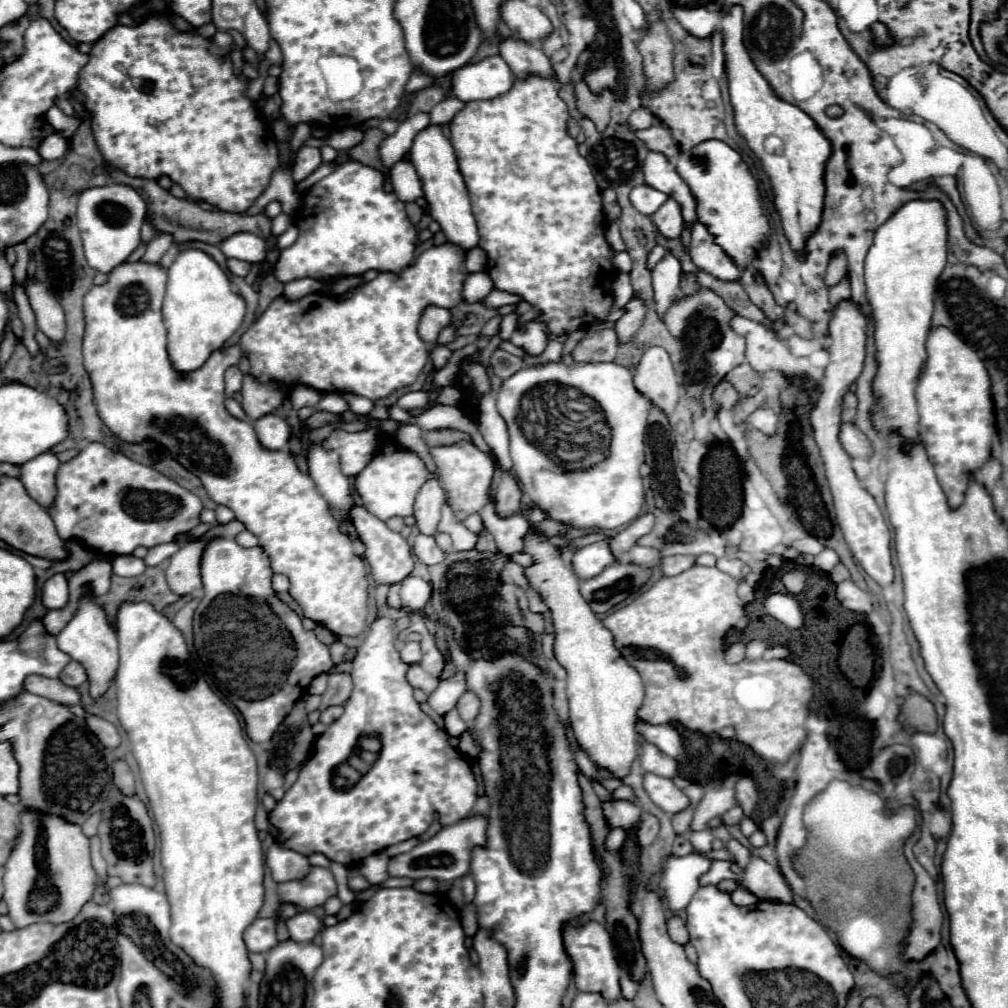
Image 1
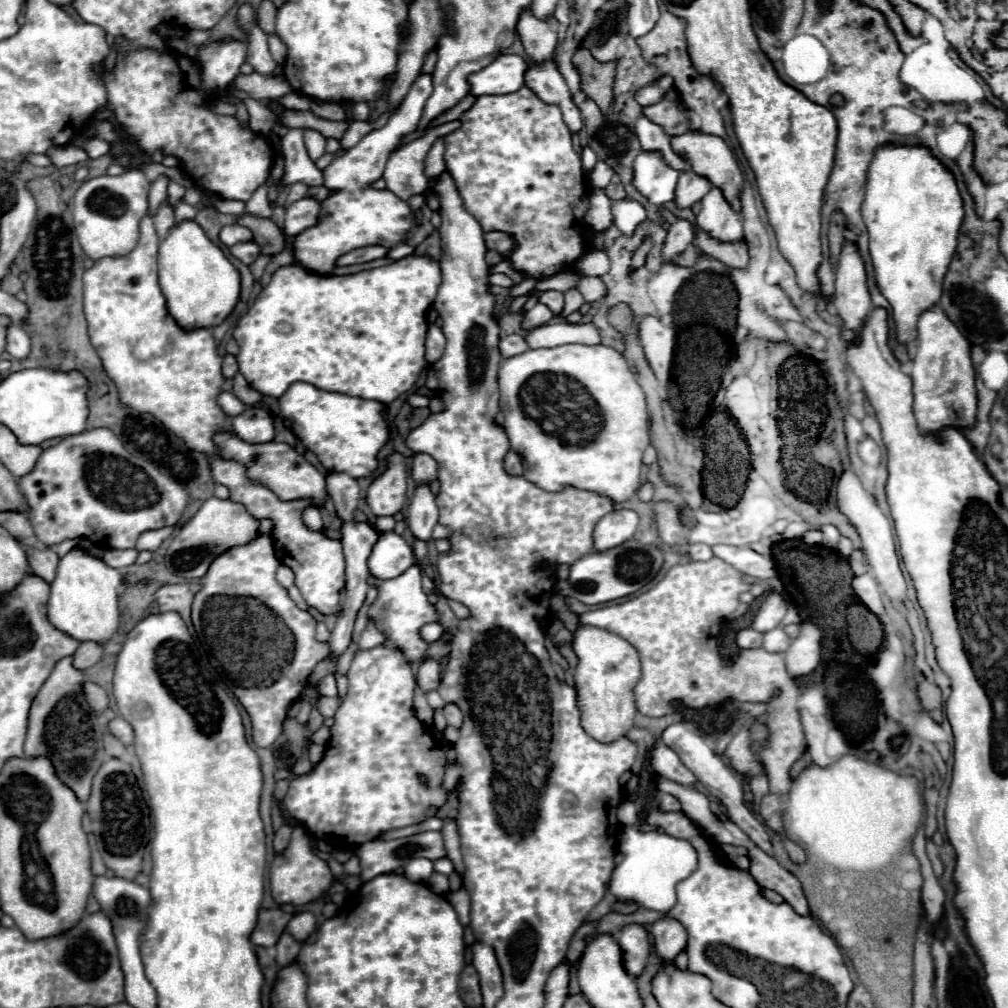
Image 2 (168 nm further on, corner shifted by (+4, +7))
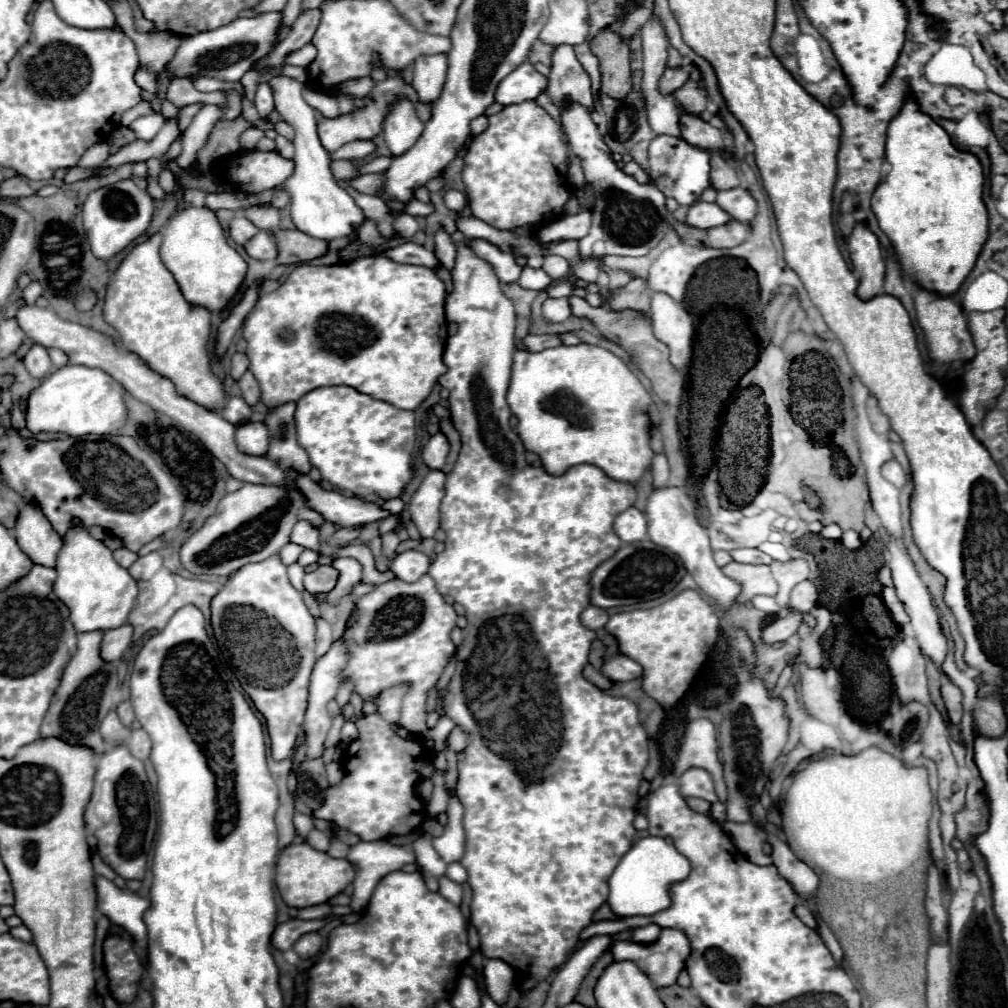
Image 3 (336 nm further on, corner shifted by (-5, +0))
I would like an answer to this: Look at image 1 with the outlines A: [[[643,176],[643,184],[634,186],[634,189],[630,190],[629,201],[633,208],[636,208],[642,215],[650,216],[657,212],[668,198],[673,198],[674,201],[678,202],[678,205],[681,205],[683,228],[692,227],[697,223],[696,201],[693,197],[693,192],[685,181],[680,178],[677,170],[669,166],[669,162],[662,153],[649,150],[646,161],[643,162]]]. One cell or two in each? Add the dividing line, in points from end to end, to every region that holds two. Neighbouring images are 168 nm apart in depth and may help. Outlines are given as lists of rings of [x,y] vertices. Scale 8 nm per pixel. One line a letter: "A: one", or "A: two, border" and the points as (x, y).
A: two, border (643, 184), (645, 183), (651, 188), (656, 188), (669, 197)

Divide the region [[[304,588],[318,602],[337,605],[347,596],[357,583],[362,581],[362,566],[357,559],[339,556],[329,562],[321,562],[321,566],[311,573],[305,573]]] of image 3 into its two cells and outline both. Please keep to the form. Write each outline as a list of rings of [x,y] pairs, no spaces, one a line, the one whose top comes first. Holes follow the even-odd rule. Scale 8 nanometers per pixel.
[[[344,556],[331,558],[329,564],[338,572],[335,587],[326,592],[315,593],[313,597],[318,602],[334,606],[347,596],[352,597],[353,587],[362,581],[362,566],[357,559]]]
[[[321,562],[321,566],[311,573],[305,573],[303,579],[304,588],[309,593],[321,593],[333,589],[335,587],[338,572],[333,569],[329,562]]]

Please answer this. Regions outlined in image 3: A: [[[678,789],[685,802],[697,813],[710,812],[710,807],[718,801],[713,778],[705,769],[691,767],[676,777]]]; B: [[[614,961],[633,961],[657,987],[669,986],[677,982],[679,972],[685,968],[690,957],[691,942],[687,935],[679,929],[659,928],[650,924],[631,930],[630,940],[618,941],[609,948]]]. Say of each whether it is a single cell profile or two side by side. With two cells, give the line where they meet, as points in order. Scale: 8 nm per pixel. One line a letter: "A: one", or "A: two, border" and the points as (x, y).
A: two, border (685, 798), (687, 796), (703, 798), (711, 804)
B: two, border (661, 928), (658, 939), (650, 944), (640, 944), (629, 940)

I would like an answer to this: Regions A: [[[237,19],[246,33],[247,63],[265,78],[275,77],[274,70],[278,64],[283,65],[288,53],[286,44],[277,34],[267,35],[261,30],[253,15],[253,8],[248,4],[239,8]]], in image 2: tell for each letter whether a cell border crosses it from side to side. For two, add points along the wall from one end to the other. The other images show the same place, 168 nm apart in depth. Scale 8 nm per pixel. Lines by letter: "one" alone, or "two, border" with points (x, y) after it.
A: two, border (267, 35), (269, 54), (277, 64)

